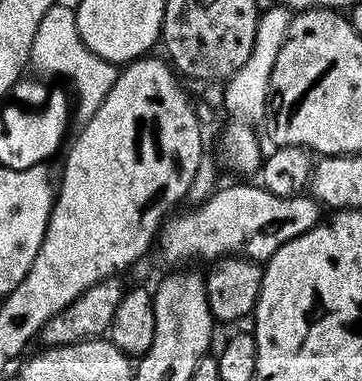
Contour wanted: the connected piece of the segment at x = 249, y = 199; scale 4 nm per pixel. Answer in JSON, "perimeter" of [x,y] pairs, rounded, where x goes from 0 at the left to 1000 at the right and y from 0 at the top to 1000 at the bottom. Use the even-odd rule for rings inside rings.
{"perimeter":[[[635,483],[580,514],[550,546],[472,564],[450,585],[431,633],[448,648],[448,672],[470,698],[514,698],[522,682],[588,688],[616,672],[677,672],[732,688],[773,646],[829,625],[892,575],[892,538],[856,509],[765,514],[727,488],[702,483]]]}

